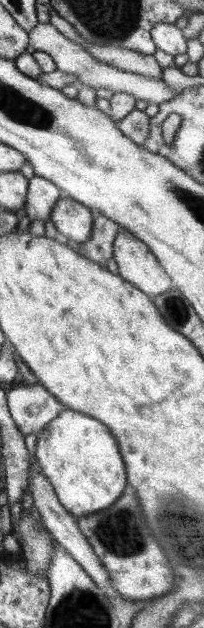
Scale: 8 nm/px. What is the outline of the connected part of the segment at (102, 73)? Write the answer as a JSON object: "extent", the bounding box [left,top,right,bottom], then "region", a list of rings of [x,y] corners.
{"extent":[29,23,182,104],"region":[[[52,23],[38,24],[29,32],[29,43],[35,50],[49,54],[58,70],[68,74],[75,74],[77,80],[87,87],[94,89],[107,88],[114,93],[128,93],[136,100],[145,100],[149,104],[160,104],[174,98],[182,90],[170,88],[161,78],[152,78],[151,76],[142,76],[135,72],[128,72],[114,68],[105,62],[96,60],[83,46],[72,42],[66,35],[63,35]]]}

